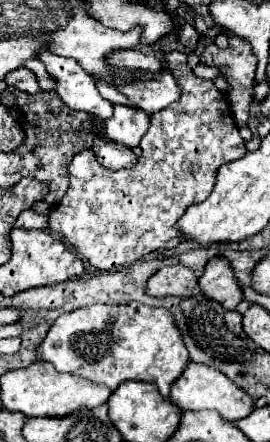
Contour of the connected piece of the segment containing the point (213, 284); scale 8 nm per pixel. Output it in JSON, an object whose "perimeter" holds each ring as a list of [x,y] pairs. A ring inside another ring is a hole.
{"perimeter":[[[222,257],[208,261],[198,279],[198,285],[206,297],[222,303],[222,307],[226,309],[236,309],[236,305],[242,301],[242,291],[236,283],[234,271],[230,263]]]}

